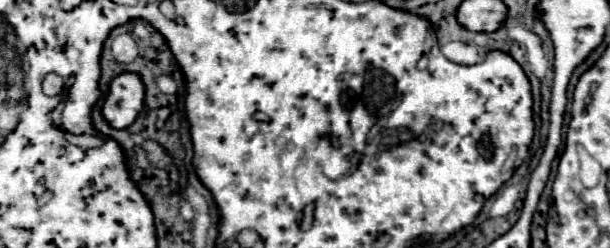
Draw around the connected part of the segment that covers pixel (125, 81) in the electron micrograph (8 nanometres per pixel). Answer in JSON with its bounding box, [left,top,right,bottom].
[103,74,143,130]

